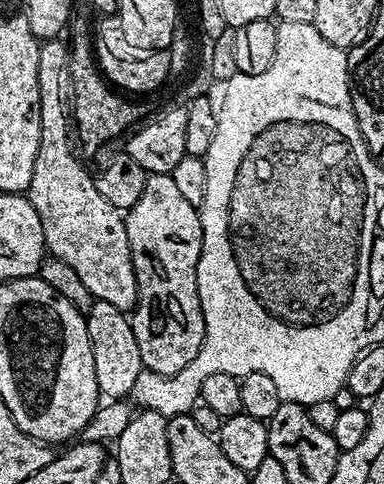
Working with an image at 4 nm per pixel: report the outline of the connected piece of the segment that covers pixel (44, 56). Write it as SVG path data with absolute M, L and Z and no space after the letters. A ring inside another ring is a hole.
M46 39L38 46L38 86L40 87L40 147L36 151L36 167L32 167L32 183L28 196L32 207L36 207L36 215L40 215L40 223L44 227L44 239L47 250L53 256L64 259L76 275L80 275L84 287L97 300L112 303L112 307L120 307L123 311L133 310L138 304L138 284L136 271L132 263L132 251L128 243L125 216L96 187L93 176L78 162L74 149L69 145L72 141L72 117L68 112L68 102L72 97L70 87L70 46L62 39Z

